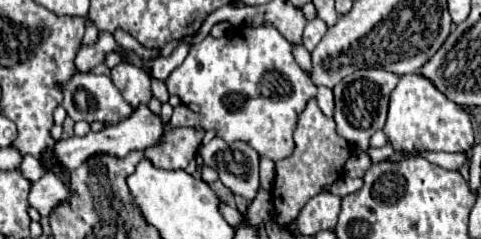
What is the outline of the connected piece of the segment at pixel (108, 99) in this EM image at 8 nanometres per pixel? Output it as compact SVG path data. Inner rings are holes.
M75 72L67 84L61 84L61 90L63 90L63 108L75 122L77 120L85 120L85 122L101 120L111 126L111 124L123 122L133 112L133 108L125 104L121 92L117 92L115 84L109 80L109 76L97 76L93 72Z

